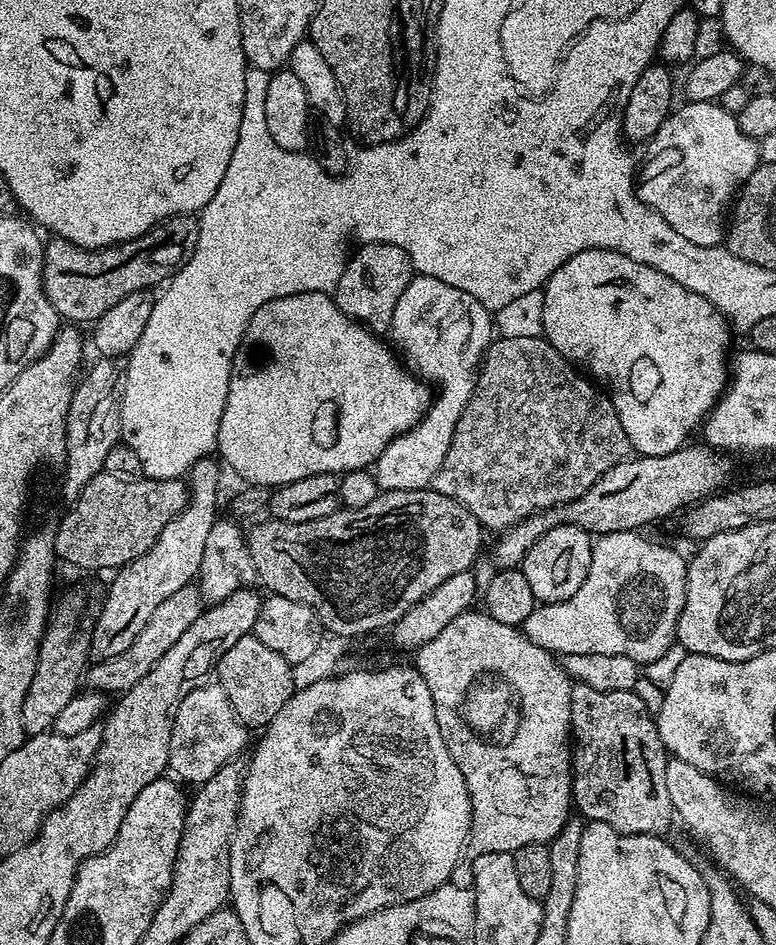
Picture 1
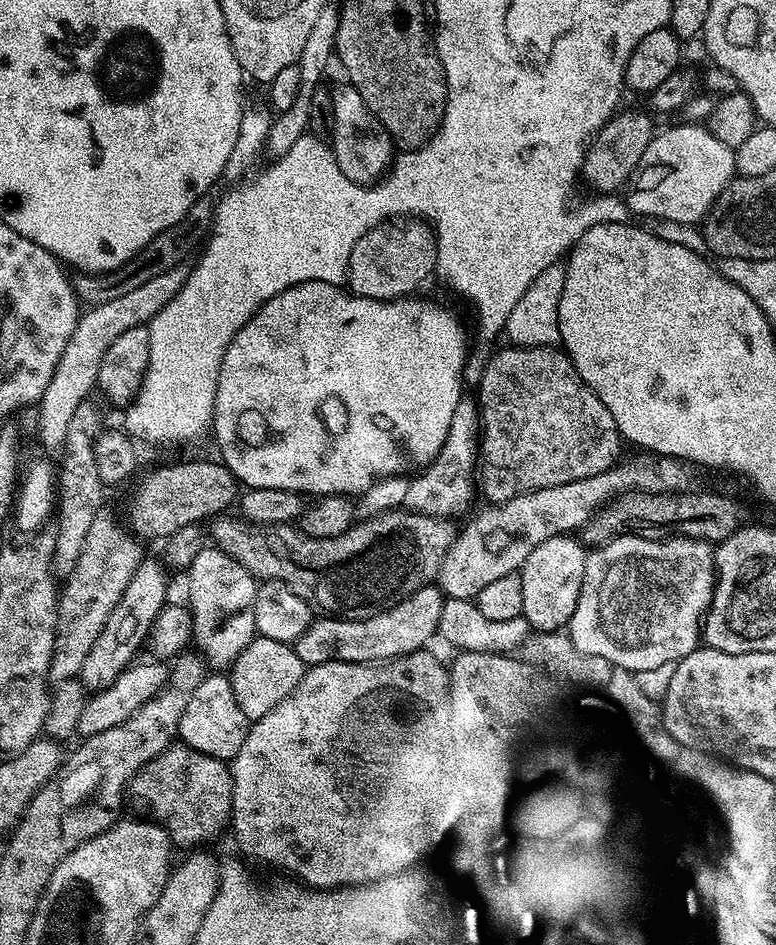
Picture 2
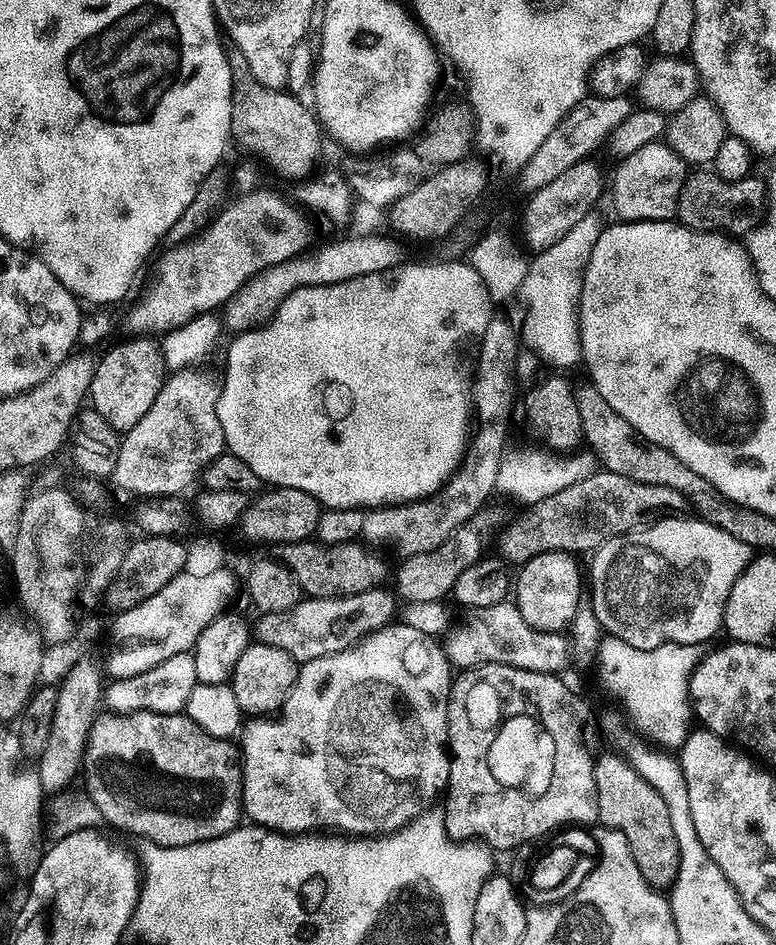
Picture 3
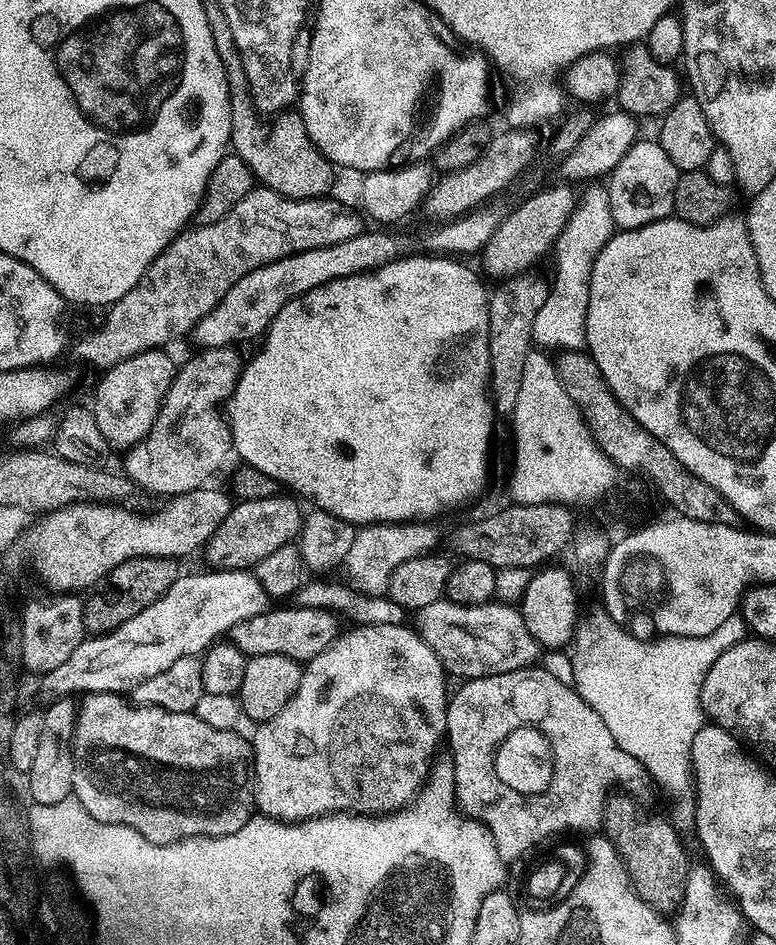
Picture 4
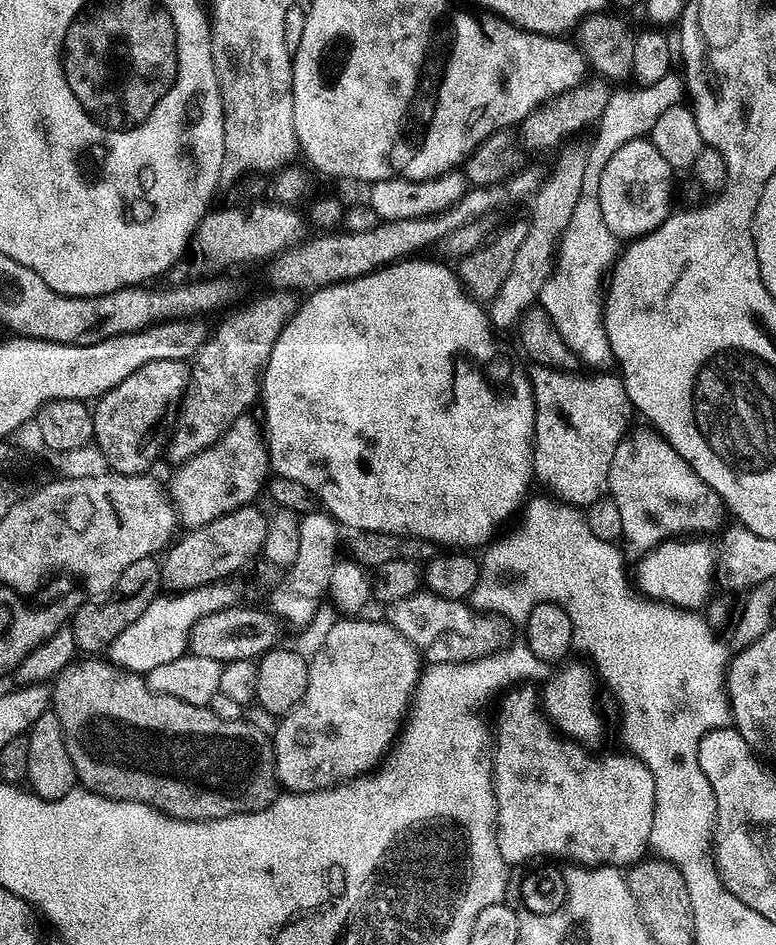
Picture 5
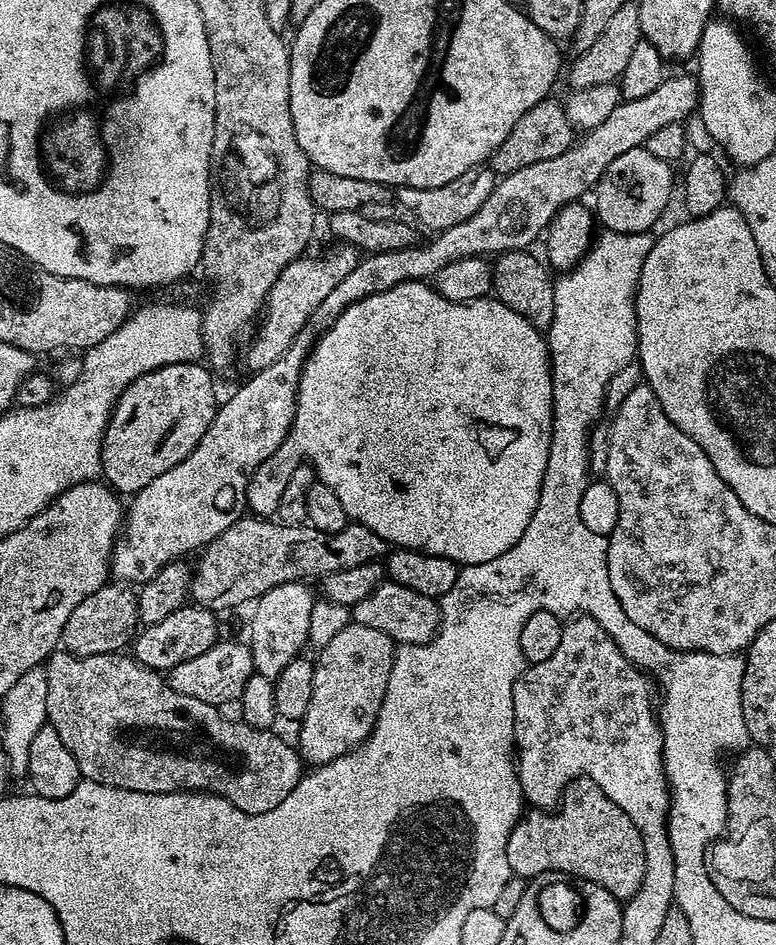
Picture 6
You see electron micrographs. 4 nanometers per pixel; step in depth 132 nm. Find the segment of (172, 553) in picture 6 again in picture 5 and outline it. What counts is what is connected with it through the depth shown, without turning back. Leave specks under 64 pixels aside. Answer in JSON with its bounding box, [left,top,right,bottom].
[170,414,270,529]

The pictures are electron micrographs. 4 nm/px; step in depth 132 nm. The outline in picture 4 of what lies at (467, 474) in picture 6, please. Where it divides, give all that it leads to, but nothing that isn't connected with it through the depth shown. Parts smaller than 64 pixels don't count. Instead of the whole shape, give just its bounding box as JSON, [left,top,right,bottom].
[226,254,494,526]

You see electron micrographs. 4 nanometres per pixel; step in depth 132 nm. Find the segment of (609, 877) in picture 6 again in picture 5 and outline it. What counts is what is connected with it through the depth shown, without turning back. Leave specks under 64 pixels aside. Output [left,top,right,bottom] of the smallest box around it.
[491,687,652,870]

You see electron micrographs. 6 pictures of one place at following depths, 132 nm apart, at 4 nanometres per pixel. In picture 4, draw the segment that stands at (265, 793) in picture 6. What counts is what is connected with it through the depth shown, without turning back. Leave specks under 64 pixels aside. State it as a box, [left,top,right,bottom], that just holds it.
[72,692,256,844]

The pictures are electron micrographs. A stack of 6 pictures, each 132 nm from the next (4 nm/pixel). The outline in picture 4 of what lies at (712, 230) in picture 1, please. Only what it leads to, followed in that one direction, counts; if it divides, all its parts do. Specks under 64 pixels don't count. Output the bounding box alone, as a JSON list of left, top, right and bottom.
[606,139,680,229]

